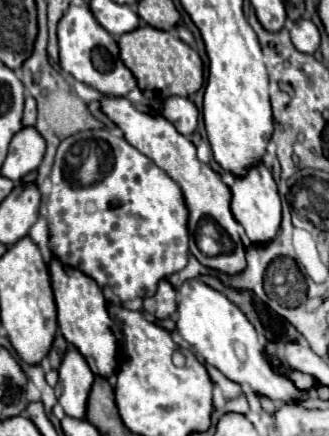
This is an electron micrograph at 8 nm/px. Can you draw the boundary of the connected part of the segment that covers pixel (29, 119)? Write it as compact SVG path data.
M25 98L25 110L23 110L23 126L33 126L35 124L35 116L37 116L37 110L35 110L35 102L33 98Z

